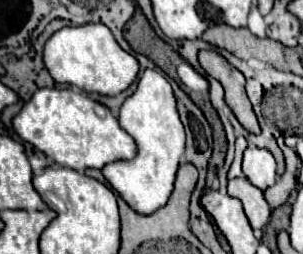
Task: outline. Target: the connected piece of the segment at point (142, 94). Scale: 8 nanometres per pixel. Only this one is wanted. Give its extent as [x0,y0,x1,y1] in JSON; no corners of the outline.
[101,70,185,216]

